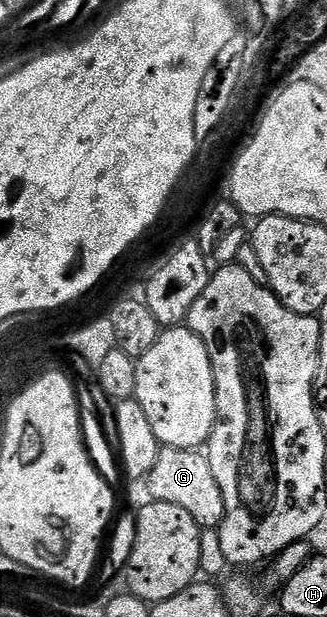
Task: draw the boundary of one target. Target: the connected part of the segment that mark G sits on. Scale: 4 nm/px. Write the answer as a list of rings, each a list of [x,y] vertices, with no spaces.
[[[164,446],[159,451],[159,459],[155,459],[155,467],[151,467],[147,478],[148,485],[148,496],[152,500],[159,503],[175,503],[175,507],[183,507],[183,511],[187,511],[187,515],[195,519],[202,531],[216,531],[225,521],[227,493],[221,490],[222,478],[213,474],[211,463],[204,452]]]

